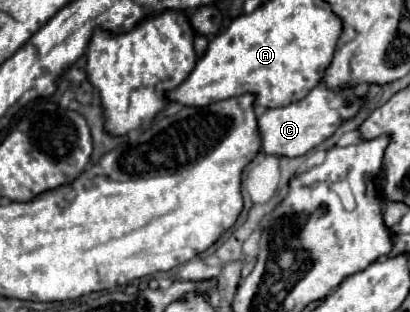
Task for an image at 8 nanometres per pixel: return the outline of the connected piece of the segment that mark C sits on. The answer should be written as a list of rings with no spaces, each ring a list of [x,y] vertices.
[[[323,81],[309,91],[307,97],[303,97],[297,103],[265,109],[265,113],[259,117],[259,133],[263,139],[263,153],[281,155],[281,157],[299,157],[329,139],[341,123],[353,119],[365,105],[365,97],[355,91],[355,87],[339,87],[329,89]]]

